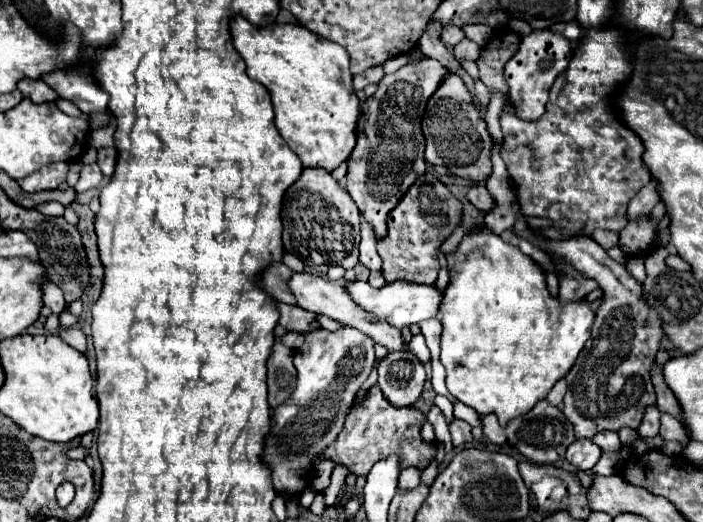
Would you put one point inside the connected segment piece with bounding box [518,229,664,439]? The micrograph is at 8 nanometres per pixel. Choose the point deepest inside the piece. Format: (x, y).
(614, 368)

